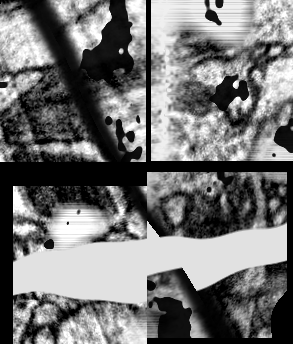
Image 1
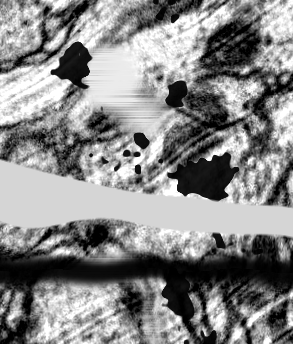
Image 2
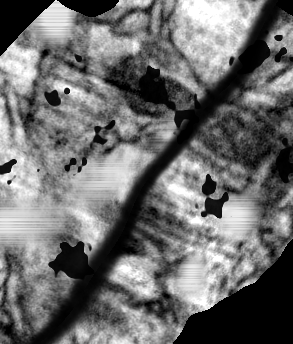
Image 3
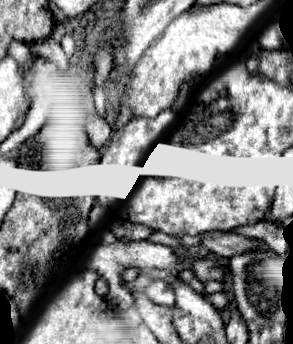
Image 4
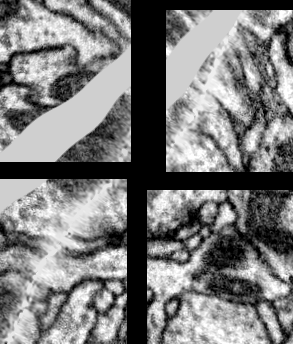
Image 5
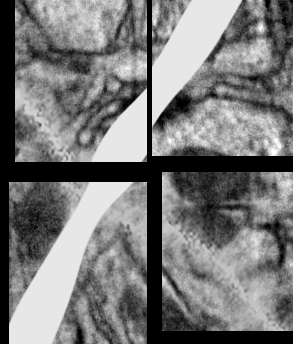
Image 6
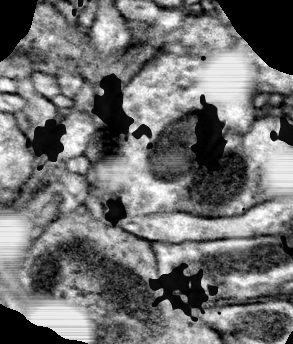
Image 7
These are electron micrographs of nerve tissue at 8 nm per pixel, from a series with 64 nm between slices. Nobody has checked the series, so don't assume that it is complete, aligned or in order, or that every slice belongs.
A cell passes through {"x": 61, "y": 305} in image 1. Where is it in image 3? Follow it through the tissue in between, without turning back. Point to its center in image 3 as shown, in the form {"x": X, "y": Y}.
{"x": 135, "y": 20}

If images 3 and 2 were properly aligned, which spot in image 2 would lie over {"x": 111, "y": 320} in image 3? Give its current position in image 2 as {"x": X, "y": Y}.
{"x": 253, "y": 44}

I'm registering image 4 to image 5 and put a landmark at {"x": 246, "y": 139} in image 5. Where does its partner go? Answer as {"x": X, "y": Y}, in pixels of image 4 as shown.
{"x": 104, "y": 124}

